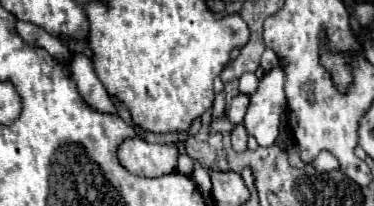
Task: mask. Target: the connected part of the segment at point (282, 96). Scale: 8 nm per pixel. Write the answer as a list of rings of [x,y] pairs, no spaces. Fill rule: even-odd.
[[[282,60],[264,74],[258,90],[250,96],[250,104],[244,116],[244,128],[252,134],[260,146],[272,146],[278,138],[280,122],[286,108],[286,72]]]

